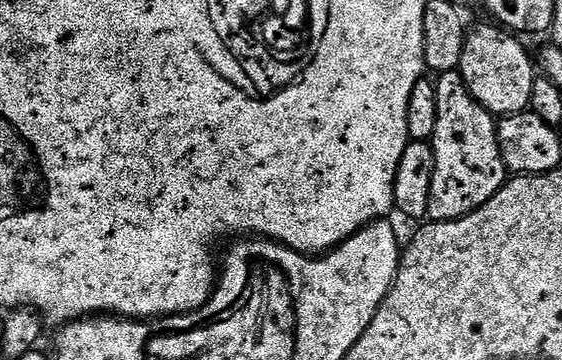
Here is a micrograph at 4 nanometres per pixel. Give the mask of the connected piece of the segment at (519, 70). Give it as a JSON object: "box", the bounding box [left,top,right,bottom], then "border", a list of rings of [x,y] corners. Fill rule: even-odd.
{"box":[460,24,535,115],"border":[[[496,24],[481,25],[465,38],[460,75],[469,88],[469,94],[494,115],[524,113],[529,109],[531,87],[535,76],[535,61],[520,45],[512,32]],[[534,69],[534,70],[533,70]]]}

